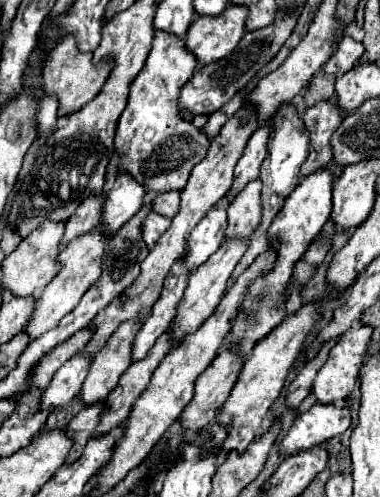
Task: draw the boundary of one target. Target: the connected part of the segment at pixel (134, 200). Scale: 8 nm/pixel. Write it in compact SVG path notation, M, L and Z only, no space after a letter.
M119 173L105 197L101 217L103 229L109 233L119 231L143 207L145 195L147 189L143 189L129 173Z

